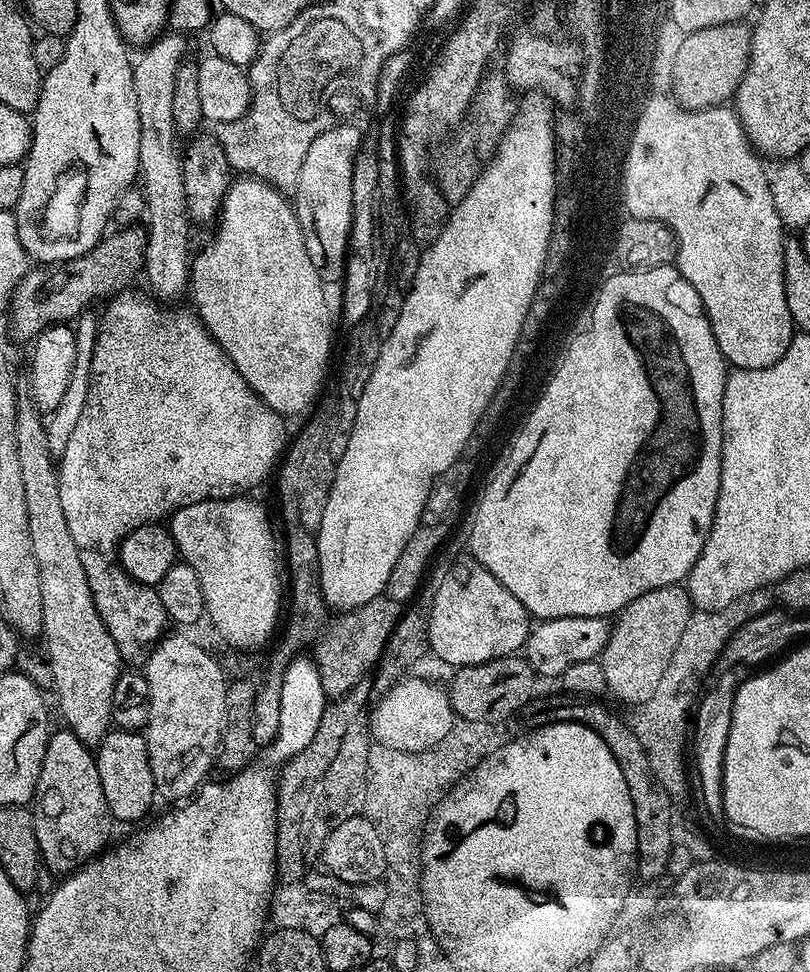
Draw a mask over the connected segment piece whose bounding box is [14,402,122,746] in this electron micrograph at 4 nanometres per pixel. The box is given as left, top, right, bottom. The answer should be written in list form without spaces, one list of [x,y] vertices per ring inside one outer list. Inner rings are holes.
[[[21,403],[16,410],[16,425],[14,426],[14,446],[18,446],[18,462],[22,466],[22,483],[26,493],[26,518],[30,518],[30,542],[34,542],[34,558],[38,562],[38,578],[42,582],[42,641],[43,651],[46,653],[46,661],[49,669],[54,672],[53,689],[56,700],[60,703],[60,712],[64,715],[67,731],[72,732],[82,743],[89,746],[98,746],[104,741],[112,722],[112,699],[114,698],[114,682],[118,682],[122,671],[122,661],[118,654],[118,646],[114,646],[114,638],[110,638],[110,630],[102,622],[98,614],[98,606],[94,606],[94,598],[90,590],[90,584],[86,578],[86,570],[82,570],[82,558],[78,546],[74,546],[74,538],[70,534],[70,526],[66,526],[66,514],[62,514],[62,502],[60,501],[60,474],[54,463],[54,454],[48,449],[48,430],[41,413],[31,403]]]

